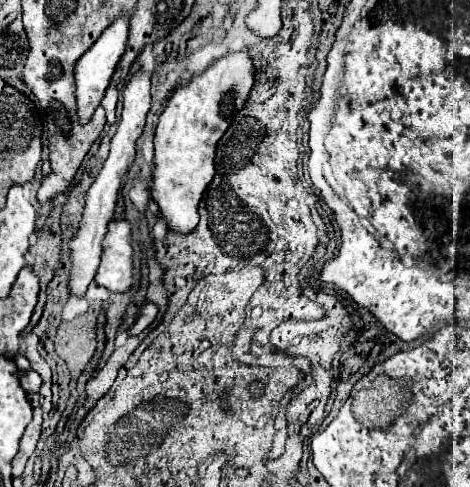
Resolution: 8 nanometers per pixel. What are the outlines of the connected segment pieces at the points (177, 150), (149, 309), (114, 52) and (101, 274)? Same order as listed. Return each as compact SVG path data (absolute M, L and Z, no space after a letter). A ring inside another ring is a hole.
M248 49L226 53L204 73L192 77L186 85L172 91L160 113L154 151L156 167L152 179L152 199L166 217L168 227L178 233L192 231L198 225L198 203L214 177L216 145L226 133L232 117L242 109L254 87L254 63Z
M146 303L146 305L140 309L140 315L138 315L136 323L132 325L130 333L132 333L132 335L142 333L142 331L156 319L156 315L158 315L158 305L154 305L154 303Z
M124 13L122 17L118 17L118 21L114 21L114 25L110 25L110 29L106 29L106 33L102 33L102 37L92 45L90 51L86 51L86 55L82 55L82 59L76 63L76 99L78 99L78 115L80 121L88 123L94 109L100 105L104 91L110 85L110 79L128 47L128 31L130 31L130 17L132 13Z
M112 221L104 239L102 263L96 273L96 283L114 291L126 293L132 289L134 277L134 247L132 247L132 225L130 221Z

